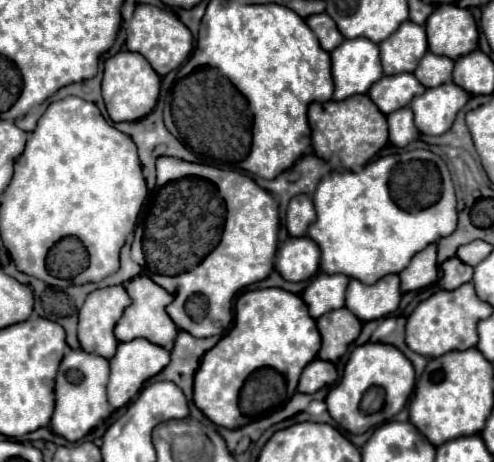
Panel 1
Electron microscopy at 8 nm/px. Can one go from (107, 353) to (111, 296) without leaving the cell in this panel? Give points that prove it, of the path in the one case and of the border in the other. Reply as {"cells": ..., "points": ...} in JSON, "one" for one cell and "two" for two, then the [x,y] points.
{"cells":"one","points":[[105,324]]}

